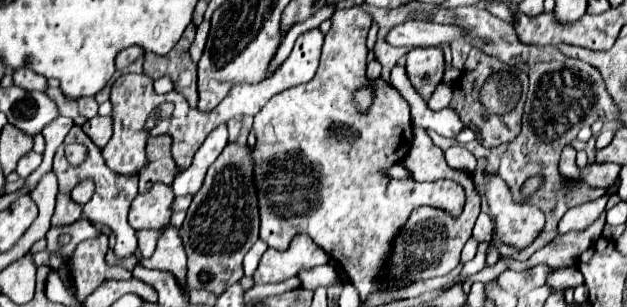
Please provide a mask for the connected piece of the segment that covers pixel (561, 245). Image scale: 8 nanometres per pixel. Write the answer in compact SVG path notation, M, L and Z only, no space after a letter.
M602 212L602 216L590 224L588 228L580 230L580 232L568 232L568 234L560 234L558 242L548 244L554 250L548 250L548 246L544 246L542 250L534 252L528 260L519 262L511 257L501 256L508 268L513 271L524 271L538 264L546 264L550 268L564 268L564 266L574 266L576 264L576 256L580 256L580 252L586 250L586 244L590 244L592 240L600 238L602 226L604 226L604 218L606 212Z

